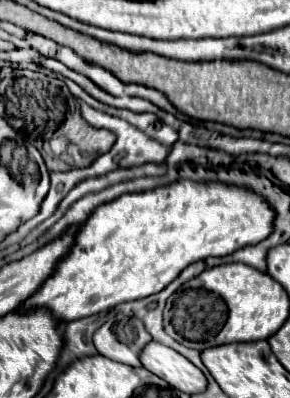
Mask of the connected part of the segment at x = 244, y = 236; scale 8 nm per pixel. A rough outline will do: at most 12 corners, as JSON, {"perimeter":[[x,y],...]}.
{"perimeter":[[225,183],[121,195],[17,311],[69,323],[271,233]]}

